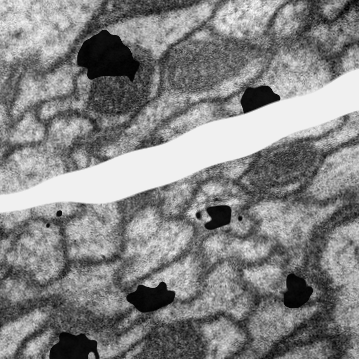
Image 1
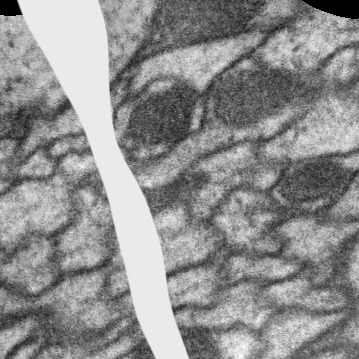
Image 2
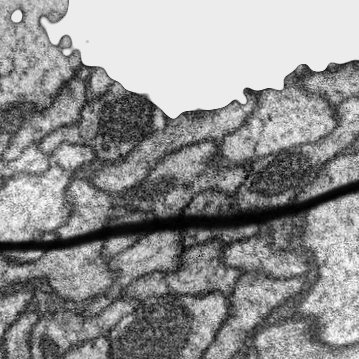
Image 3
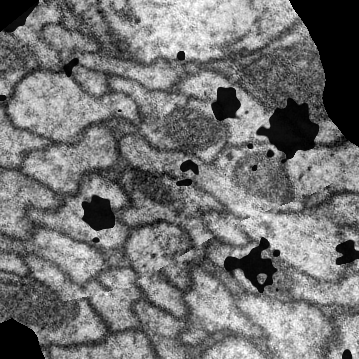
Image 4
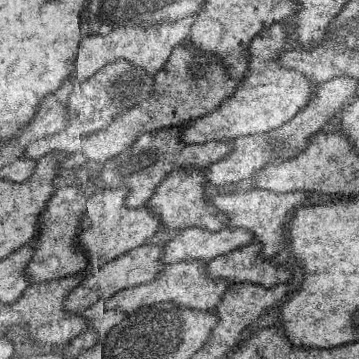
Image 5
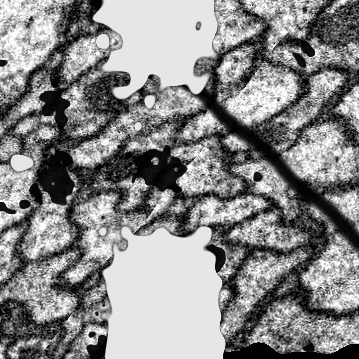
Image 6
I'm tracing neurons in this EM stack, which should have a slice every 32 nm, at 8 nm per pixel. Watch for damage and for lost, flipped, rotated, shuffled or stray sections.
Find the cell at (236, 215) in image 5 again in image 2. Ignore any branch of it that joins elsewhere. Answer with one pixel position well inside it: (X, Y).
(316, 240)

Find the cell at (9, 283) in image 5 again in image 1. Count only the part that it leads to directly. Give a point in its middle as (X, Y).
(38, 248)

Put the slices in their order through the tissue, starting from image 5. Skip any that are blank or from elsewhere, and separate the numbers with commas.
5, 6, 4, 3, 2, 1

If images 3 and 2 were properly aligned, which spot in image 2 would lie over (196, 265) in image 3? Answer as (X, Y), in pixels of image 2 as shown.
(224, 305)

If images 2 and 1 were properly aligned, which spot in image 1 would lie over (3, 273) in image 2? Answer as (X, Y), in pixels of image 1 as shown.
(8, 262)

